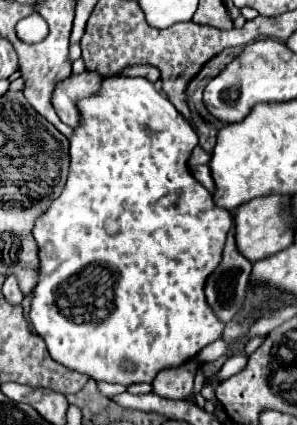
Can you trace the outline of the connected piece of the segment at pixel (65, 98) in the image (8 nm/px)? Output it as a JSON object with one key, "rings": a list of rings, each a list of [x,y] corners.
{"rings":[[[83,72],[79,76],[69,76],[63,84],[57,86],[57,92],[53,94],[53,106],[59,114],[59,118],[69,124],[71,128],[81,124],[81,112],[77,112],[77,100],[89,98],[99,92],[101,76],[93,72]]]}

